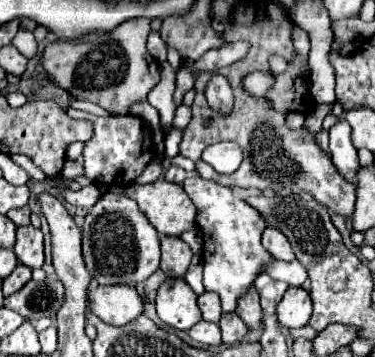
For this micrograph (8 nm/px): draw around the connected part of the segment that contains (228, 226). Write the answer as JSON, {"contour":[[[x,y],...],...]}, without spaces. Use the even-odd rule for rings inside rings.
{"contour":[[[195,174],[183,182],[183,188],[197,206],[195,222],[203,234],[205,290],[219,294],[223,312],[235,312],[237,300],[249,290],[263,268],[273,262],[273,256],[261,244],[261,232],[267,226],[265,218],[259,210],[237,198],[229,186],[221,186],[215,180],[203,180]]]}

